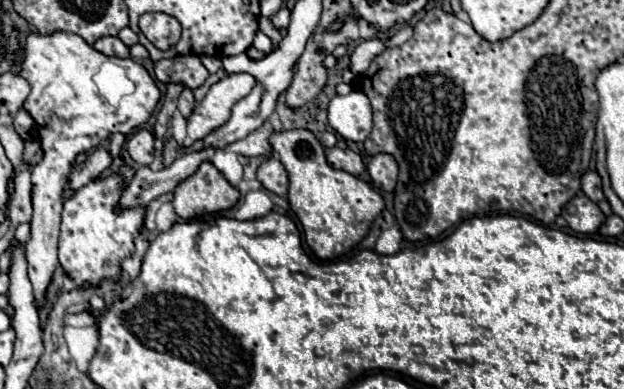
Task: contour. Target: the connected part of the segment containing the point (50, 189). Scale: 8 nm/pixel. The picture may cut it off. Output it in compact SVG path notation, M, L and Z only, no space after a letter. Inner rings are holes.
M28 29L24 59L20 61L16 73L20 73L20 77L24 77L32 87L22 109L28 111L34 119L38 139L44 151L44 159L36 167L32 167L34 215L30 221L30 239L26 243L28 277L34 287L36 305L40 307L44 301L44 289L48 287L52 273L58 265L56 241L60 233L60 209L64 203L62 191L68 183L72 161L78 153L96 149L98 143L106 141L110 133L130 135L136 127L146 123L160 99L160 91L142 65L134 63L132 59L106 57L92 45L88 45L82 37L64 31L42 35L36 33L36 29ZM104 61L124 67L126 77L134 83L134 93L122 97L118 105L108 103L104 95L98 93L98 87L92 79Z

